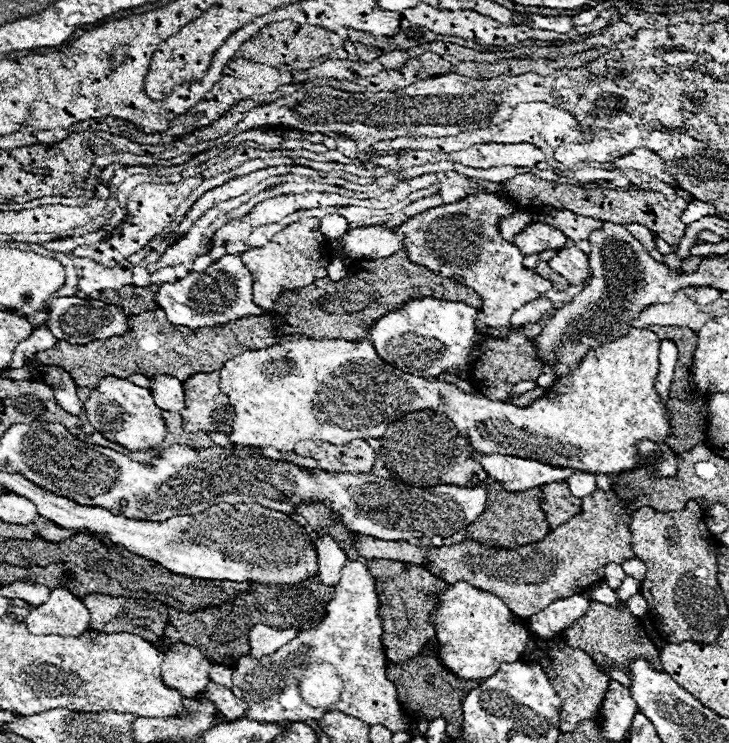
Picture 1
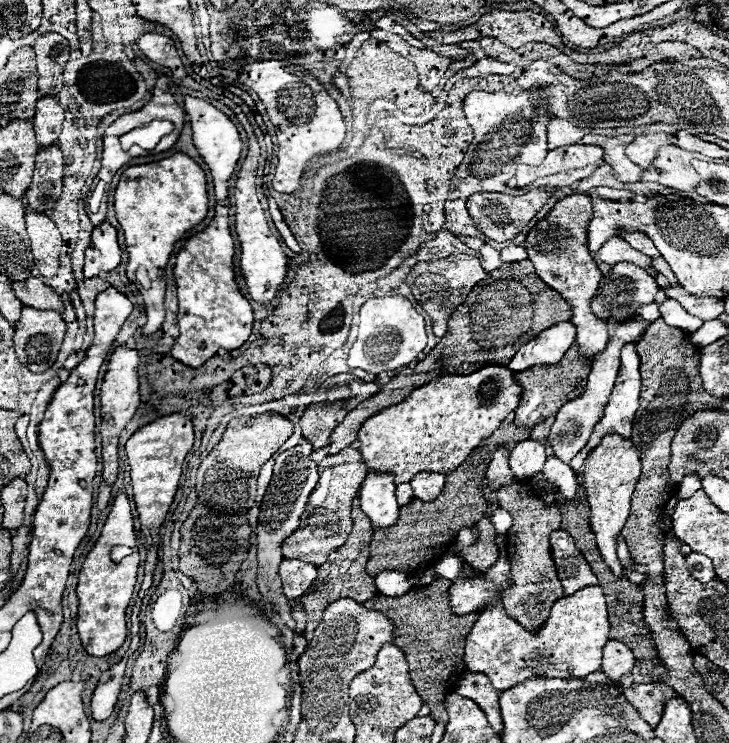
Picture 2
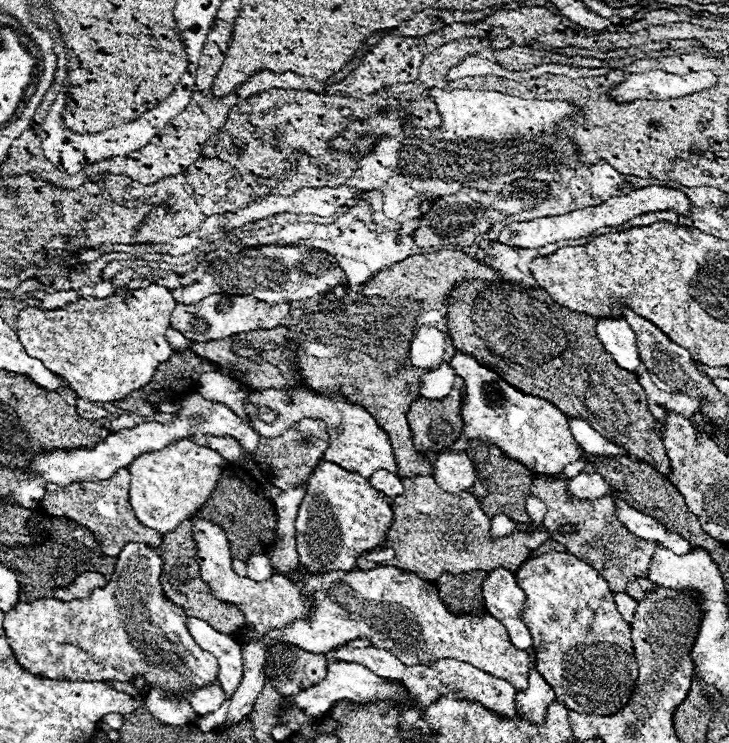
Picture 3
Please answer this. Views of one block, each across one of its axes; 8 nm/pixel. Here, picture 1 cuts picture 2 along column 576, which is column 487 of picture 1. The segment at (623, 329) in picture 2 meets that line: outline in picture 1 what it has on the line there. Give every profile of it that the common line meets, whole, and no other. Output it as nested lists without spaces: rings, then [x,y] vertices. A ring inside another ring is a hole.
[[[630,328],[626,336],[618,336],[614,342],[588,350],[578,368],[556,380],[556,384],[547,390],[541,400],[528,406],[528,416],[524,416],[524,408],[500,400],[488,400],[482,392],[474,390],[464,394],[454,384],[438,380],[430,382],[426,378],[400,372],[398,368],[386,364],[368,340],[348,342],[326,338],[290,338],[284,344],[268,346],[264,350],[250,350],[224,364],[220,370],[220,388],[236,410],[230,442],[242,448],[272,446],[280,452],[292,452],[300,440],[322,440],[338,446],[354,438],[382,438],[390,420],[396,420],[406,412],[432,408],[446,412],[460,434],[470,436],[472,448],[480,454],[512,454],[592,474],[620,474],[642,464],[636,442],[652,440],[660,444],[672,434],[670,410],[654,388],[660,366],[658,344],[660,340],[654,332]]]

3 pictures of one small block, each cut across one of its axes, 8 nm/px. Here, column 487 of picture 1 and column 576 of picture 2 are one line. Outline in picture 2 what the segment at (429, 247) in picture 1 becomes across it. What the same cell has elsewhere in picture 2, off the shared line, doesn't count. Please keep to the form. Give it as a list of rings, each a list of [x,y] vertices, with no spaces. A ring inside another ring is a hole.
[[[570,194],[570,196],[560,198],[556,206],[548,212],[548,216],[542,218],[526,234],[526,252],[540,280],[546,282],[552,290],[566,296],[566,300],[572,304],[574,314],[570,322],[578,330],[578,336],[576,336],[578,350],[592,364],[596,354],[600,354],[606,348],[610,334],[606,330],[606,324],[598,320],[590,310],[590,300],[602,280],[602,274],[594,258],[590,256],[588,240],[586,240],[586,228],[588,228],[590,218],[592,218],[592,204],[586,194]]]

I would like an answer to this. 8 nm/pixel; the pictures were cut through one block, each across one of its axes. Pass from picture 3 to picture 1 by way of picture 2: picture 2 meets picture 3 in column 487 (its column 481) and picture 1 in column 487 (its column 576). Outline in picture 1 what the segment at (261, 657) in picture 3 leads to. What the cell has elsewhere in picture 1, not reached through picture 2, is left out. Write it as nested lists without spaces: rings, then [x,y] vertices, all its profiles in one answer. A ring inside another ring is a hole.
[[[468,582],[450,584],[450,588],[440,594],[434,608],[438,654],[446,668],[460,680],[488,678],[500,670],[502,664],[518,662],[528,644],[528,630],[520,618],[516,618],[510,608],[492,592],[474,588]]]

